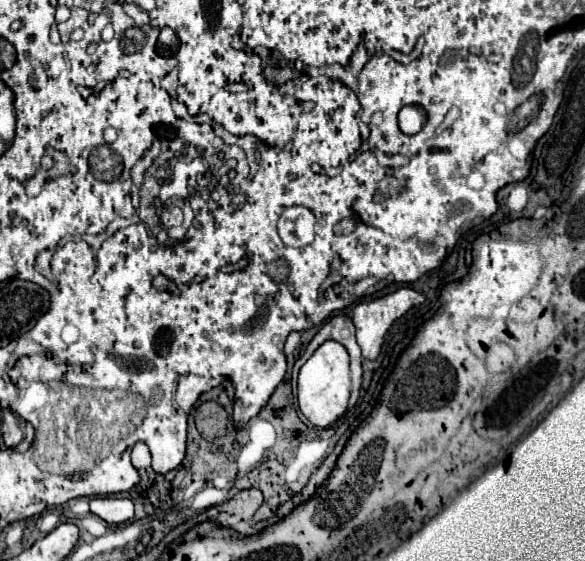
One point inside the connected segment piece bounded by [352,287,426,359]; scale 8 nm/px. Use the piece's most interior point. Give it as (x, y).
(373, 318)

